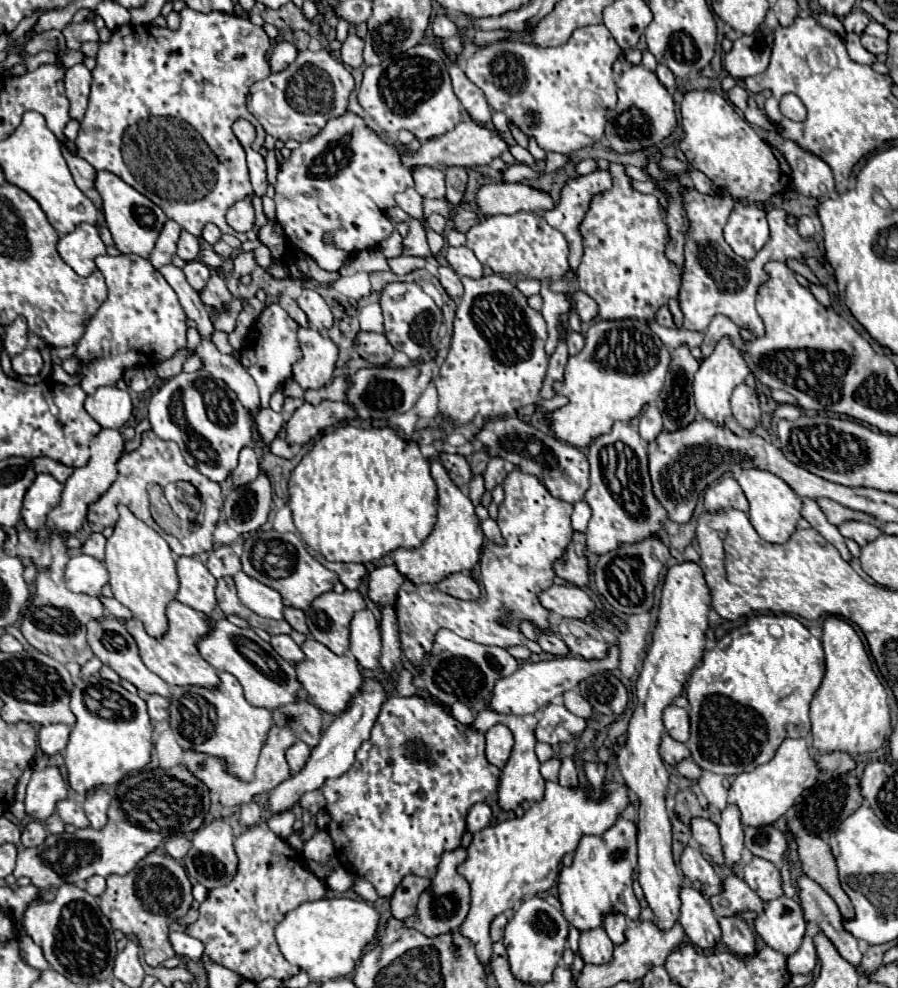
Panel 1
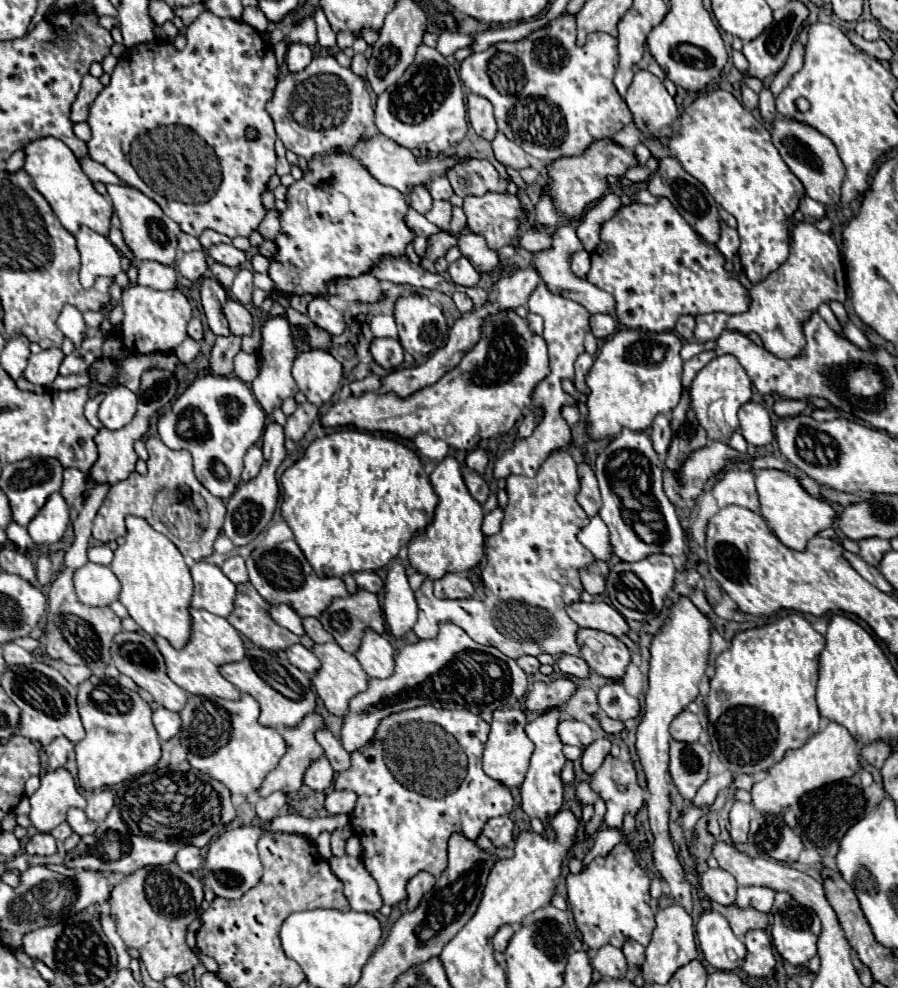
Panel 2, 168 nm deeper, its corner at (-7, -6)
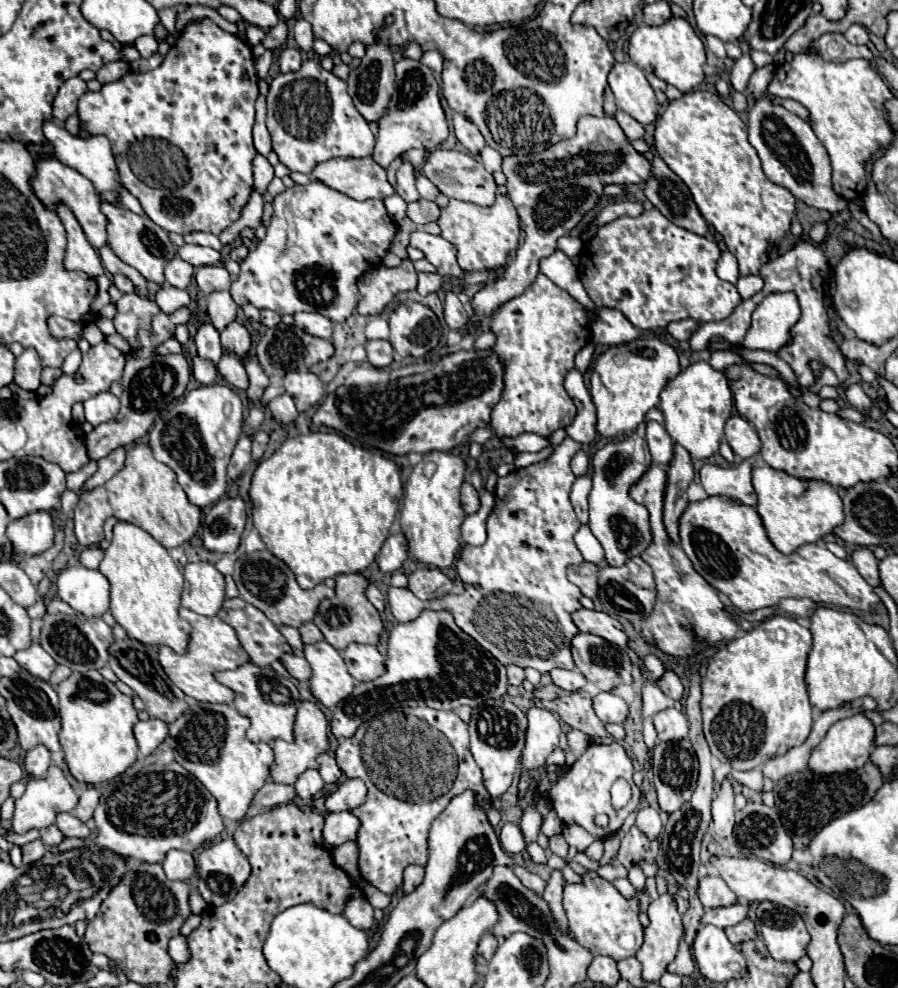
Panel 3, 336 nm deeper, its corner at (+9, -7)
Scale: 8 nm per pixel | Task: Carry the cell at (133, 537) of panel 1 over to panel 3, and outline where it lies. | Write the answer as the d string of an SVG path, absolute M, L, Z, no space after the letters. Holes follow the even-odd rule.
M118 522L98 570L110 582L110 614L130 638L148 646L170 646L178 654L186 652L190 624L178 614L184 576L164 546L140 526Z

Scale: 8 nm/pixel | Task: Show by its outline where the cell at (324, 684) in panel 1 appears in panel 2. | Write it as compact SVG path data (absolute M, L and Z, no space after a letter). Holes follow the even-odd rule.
M324 643L324 645L314 645L314 655L320 659L322 667L320 671L312 677L312 683L316 687L318 697L324 701L326 709L334 715L346 715L348 701L362 693L368 685L368 675L364 675L364 669L360 667L358 659L352 653L346 653L338 643Z

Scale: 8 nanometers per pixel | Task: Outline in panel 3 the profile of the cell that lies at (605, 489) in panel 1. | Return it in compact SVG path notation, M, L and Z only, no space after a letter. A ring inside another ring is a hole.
M638 428L634 434L626 436L624 440L608 442L600 450L596 450L596 454L592 458L592 472L590 472L592 492L588 498L590 500L590 524L588 526L590 526L592 534L600 540L610 566L622 566L630 556L640 556L644 552L644 548L648 548L648 544L652 544L648 508L644 508L642 504L636 504L636 500L632 500L632 496L628 496L628 488L632 488L632 484L636 484L636 480L640 480L640 476L644 476L650 462L652 462L652 456L644 442L642 428ZM620 526L636 528L636 532L634 532L634 538L638 540L636 546L630 546L630 548L620 546L620 536L618 536Z

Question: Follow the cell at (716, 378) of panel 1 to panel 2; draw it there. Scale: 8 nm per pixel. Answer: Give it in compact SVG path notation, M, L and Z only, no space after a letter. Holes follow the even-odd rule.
M720 355L712 359L704 369L696 373L690 383L690 407L704 427L708 439L728 443L732 433L738 429L738 409L752 397L752 381L734 355Z

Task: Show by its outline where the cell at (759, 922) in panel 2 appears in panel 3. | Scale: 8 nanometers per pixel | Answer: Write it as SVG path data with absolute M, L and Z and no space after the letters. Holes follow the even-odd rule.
M750 918L742 920L740 924L734 924L732 928L724 928L724 932L726 932L726 936L732 944L740 944L744 940L754 940L756 938L756 926L752 924Z

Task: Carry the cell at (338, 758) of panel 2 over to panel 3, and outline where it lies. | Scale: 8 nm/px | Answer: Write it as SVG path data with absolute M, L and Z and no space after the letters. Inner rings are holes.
M322 752L322 754L318 756L318 764L320 764L320 768L318 768L318 770L320 770L320 776L324 778L324 782L326 782L328 786L332 786L332 784L336 784L338 780L342 780L342 772L340 772L334 756L330 756L330 752Z

